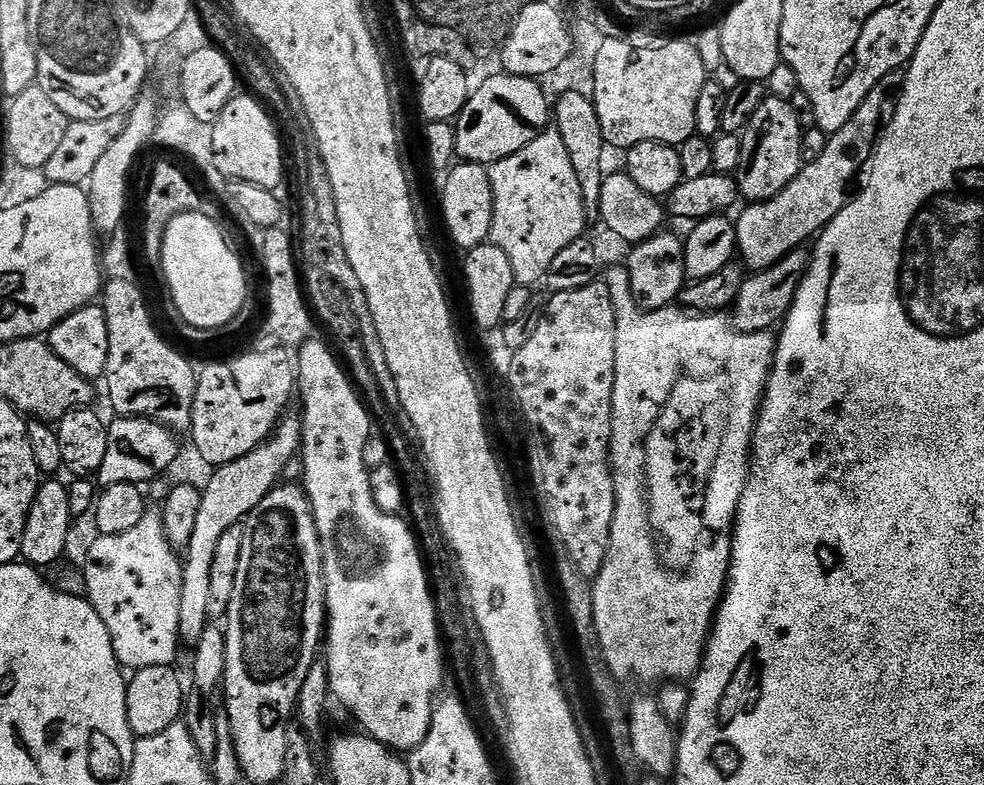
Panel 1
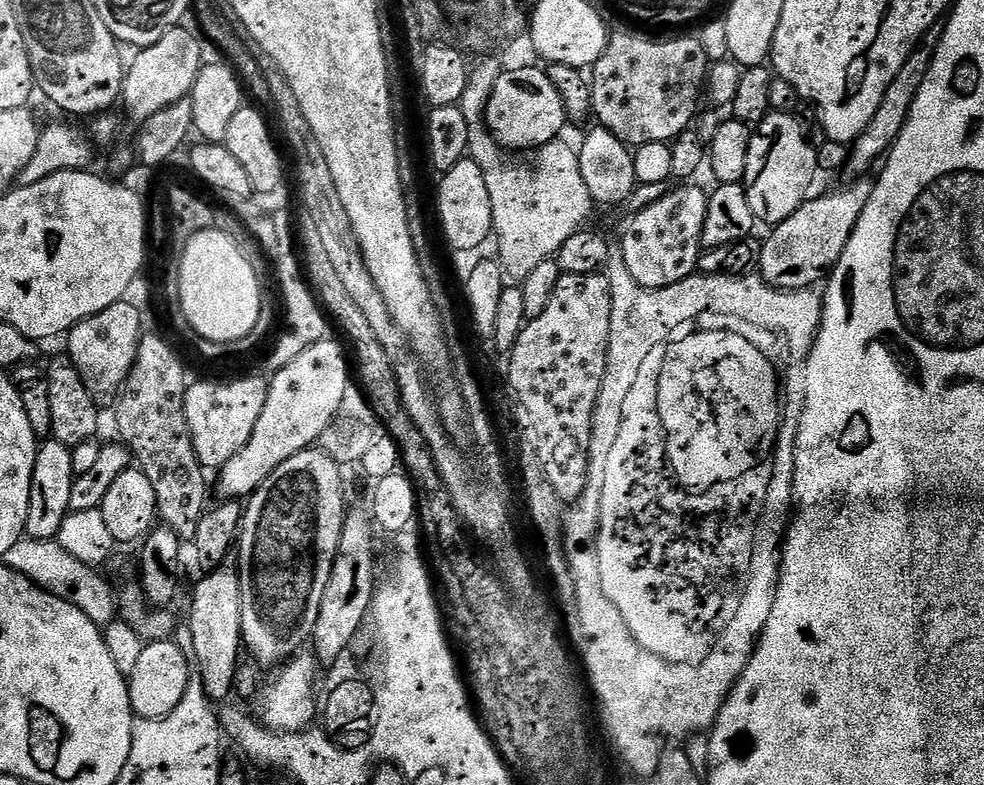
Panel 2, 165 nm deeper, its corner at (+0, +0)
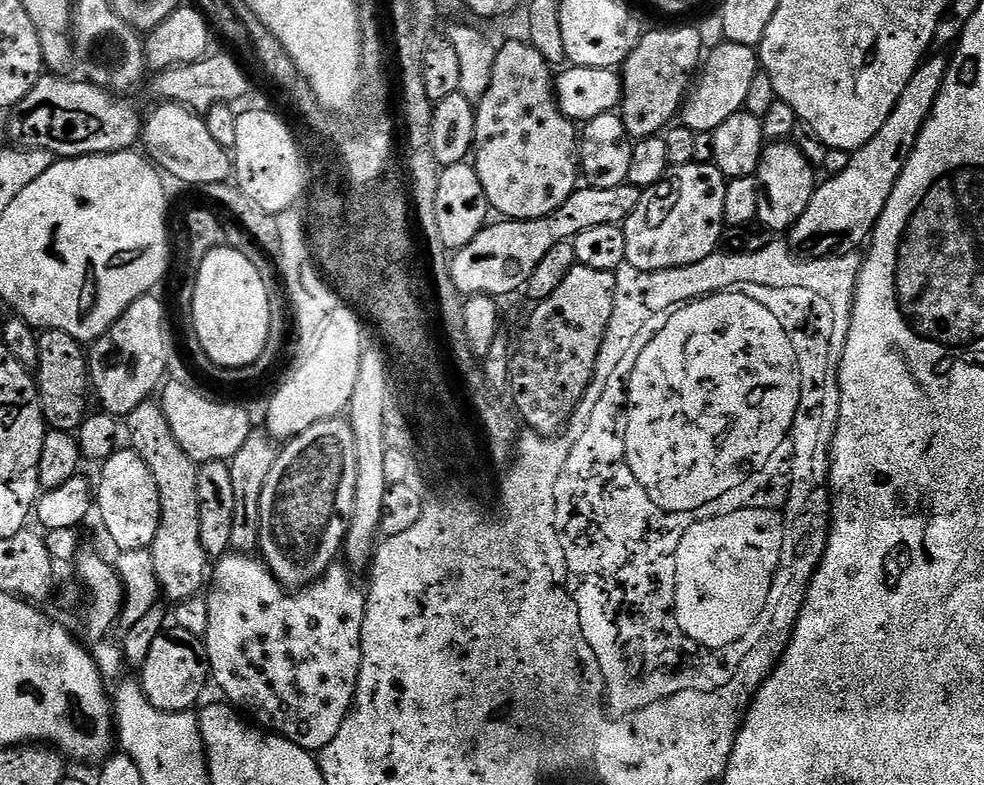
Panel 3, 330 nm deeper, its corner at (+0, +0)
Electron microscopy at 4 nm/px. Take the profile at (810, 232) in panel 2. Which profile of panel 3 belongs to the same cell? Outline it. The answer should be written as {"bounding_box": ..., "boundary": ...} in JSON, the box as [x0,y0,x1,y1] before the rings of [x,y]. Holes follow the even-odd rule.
{"bounding_box":[786,54,949,258],"boundary":[[[944,54],[936,55],[940,56],[929,55],[914,74],[914,78],[910,78],[910,82],[906,82],[906,90],[902,90],[890,118],[886,118],[886,122],[882,126],[882,130],[878,130],[878,134],[874,134],[874,138],[870,138],[870,142],[866,142],[849,155],[846,170],[842,170],[842,174],[837,176],[829,175],[828,181],[825,184],[823,181],[815,189],[809,205],[806,206],[805,213],[797,219],[796,224],[791,227],[786,236],[787,243],[797,257],[827,258],[833,254],[852,254],[857,251],[855,248],[860,243],[863,245],[869,239],[871,232],[876,228],[882,210],[886,210],[886,202],[902,174],[904,164],[914,150],[918,134],[927,122],[936,101],[936,95],[940,93],[940,87],[946,78],[949,57]]]}

